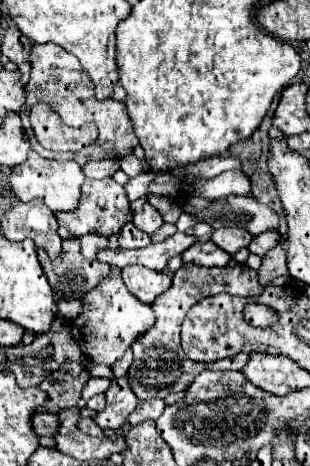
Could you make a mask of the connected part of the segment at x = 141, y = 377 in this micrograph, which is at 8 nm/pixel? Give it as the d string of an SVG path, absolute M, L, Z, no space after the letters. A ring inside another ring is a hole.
M183 265L175 275L173 275L173 285L169 291L161 293L151 309L155 313L155 325L133 343L133 363L129 367L129 387L137 395L137 399L165 399L171 393L183 391L189 387L193 377L197 377L203 369L213 371L241 370L245 361L249 361L249 355L238 354L232 358L216 361L214 363L193 363L191 359L185 357L181 351L179 343L179 331L181 323L193 303L199 299L205 299L209 295L217 293L231 293L231 295L241 295L241 297L255 297L263 291L263 287L257 283L257 271L249 269L247 265L235 265L235 267L201 267L201 265ZM199 297L199 299L197 299Z

